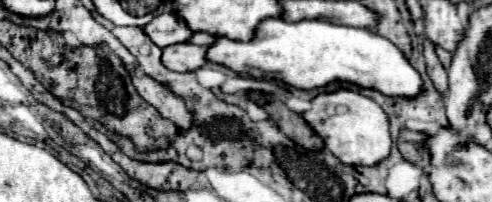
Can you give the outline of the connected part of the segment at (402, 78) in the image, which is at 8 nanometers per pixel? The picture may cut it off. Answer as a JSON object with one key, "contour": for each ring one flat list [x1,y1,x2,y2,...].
{"contour":[[262,20,254,40,236,42,230,38,220,38,210,46,206,58,236,70,238,74,276,80,300,90,324,88,338,80,356,84,360,88,378,90,390,98,416,98,424,92,420,72,388,38,368,28,340,26,324,20]]}

